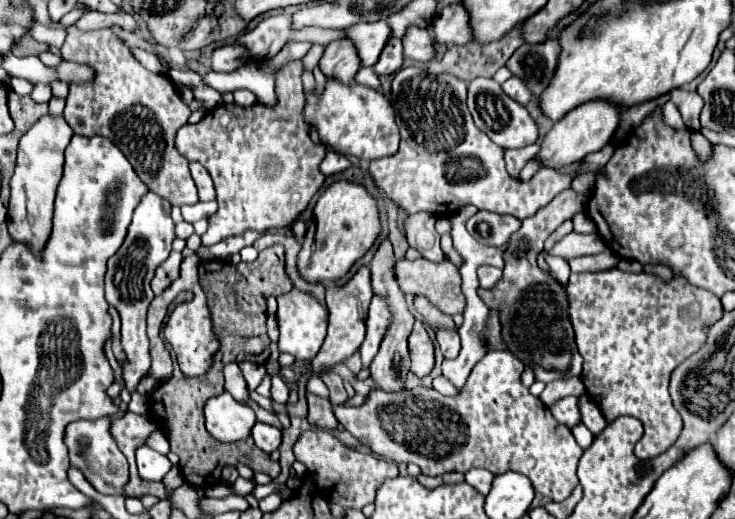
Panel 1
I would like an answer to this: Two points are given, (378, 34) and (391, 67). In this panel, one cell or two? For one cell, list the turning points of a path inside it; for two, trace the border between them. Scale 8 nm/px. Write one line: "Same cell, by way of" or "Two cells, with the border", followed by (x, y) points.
Two cells, with the border (373, 66), (379, 61), (380, 55), (383, 53), (383, 50), (386, 48), (386, 45), (389, 43), (389, 40), (391, 40), (393, 36)

